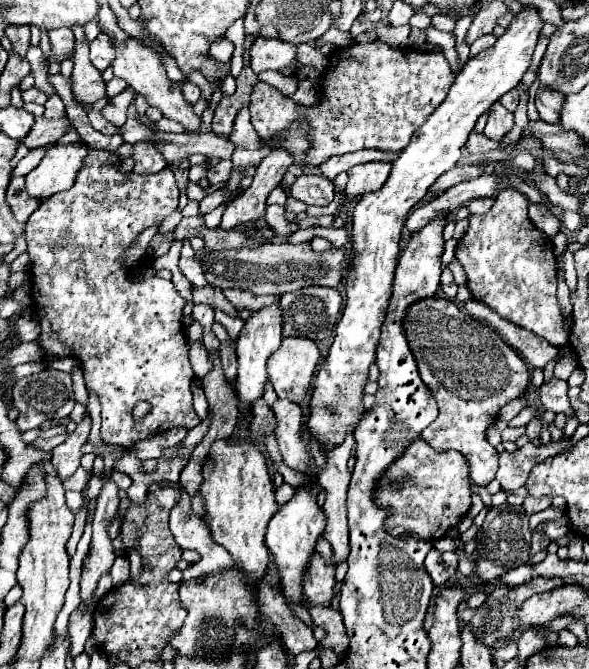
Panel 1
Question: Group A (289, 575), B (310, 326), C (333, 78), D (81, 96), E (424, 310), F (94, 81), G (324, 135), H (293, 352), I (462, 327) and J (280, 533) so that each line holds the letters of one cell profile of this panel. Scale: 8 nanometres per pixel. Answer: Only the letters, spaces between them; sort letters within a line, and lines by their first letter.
A J
B
C G
D F
E I
H

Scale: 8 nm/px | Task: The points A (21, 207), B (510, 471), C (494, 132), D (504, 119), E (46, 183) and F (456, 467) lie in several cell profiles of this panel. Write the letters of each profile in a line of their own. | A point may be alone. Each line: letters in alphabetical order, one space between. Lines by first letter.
A
B
C D
E
F

